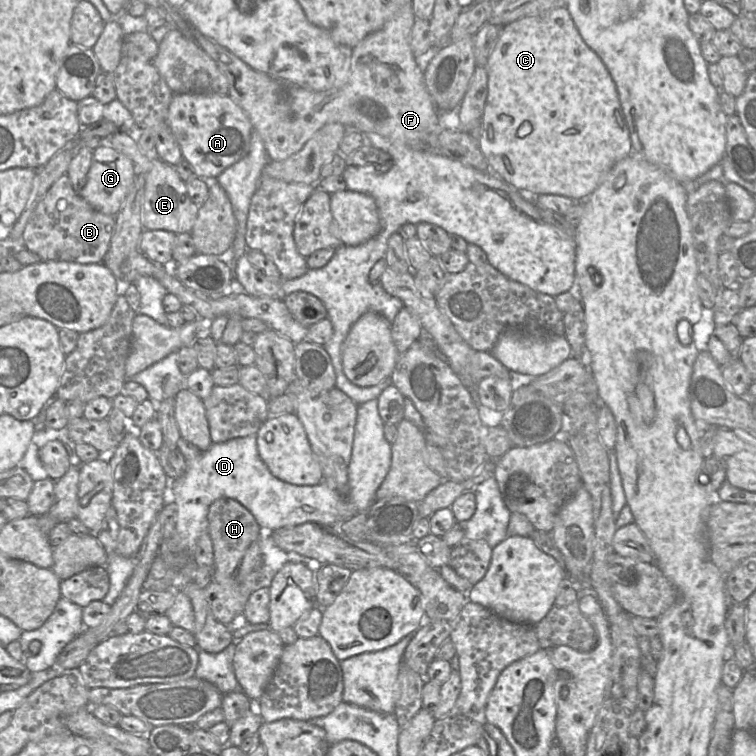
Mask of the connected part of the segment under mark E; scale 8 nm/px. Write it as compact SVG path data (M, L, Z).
M118 131L103 139L102 145L110 145L129 157L135 167L136 174L145 174L145 193L142 211L142 225L145 230L165 230L175 234L190 233L198 214L199 207L190 199L185 181L173 166L155 155L142 153L136 141L136 134Z

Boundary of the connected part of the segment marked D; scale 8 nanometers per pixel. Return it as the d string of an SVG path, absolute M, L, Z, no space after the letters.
M378 399L358 405L352 455L348 465L347 495L341 495L326 482L300 486L276 478L258 453L256 435L213 443L200 456L188 460L185 474L171 480L168 485L166 504L175 502L177 505L176 530L190 554L190 561L181 570L174 571L168 569L157 555L147 578L168 579L173 591L183 590L187 583L193 581L193 575L198 568L194 560L197 540L204 533L208 533L209 507L220 498L232 498L241 503L252 513L264 532L307 522L339 525L365 511L376 500L376 492L391 466L392 444L384 436L384 425L378 411Z

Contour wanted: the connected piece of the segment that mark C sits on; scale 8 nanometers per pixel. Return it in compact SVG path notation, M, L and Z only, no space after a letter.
M557 7L540 14L528 15L505 25L488 58L488 95L482 115L482 133L479 147L492 173L510 186L528 195L531 200L541 194L556 194L575 201L585 201L598 187L609 170L633 152L629 128L620 103L619 94L607 67L582 39L566 7Z

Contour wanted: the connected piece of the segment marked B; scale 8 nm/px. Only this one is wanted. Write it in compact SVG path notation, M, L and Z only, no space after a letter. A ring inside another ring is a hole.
M67 174L61 176L47 191L29 218L22 235L22 245L40 256L42 261L67 261L80 264L103 263L115 231L115 216L95 209L72 187Z

